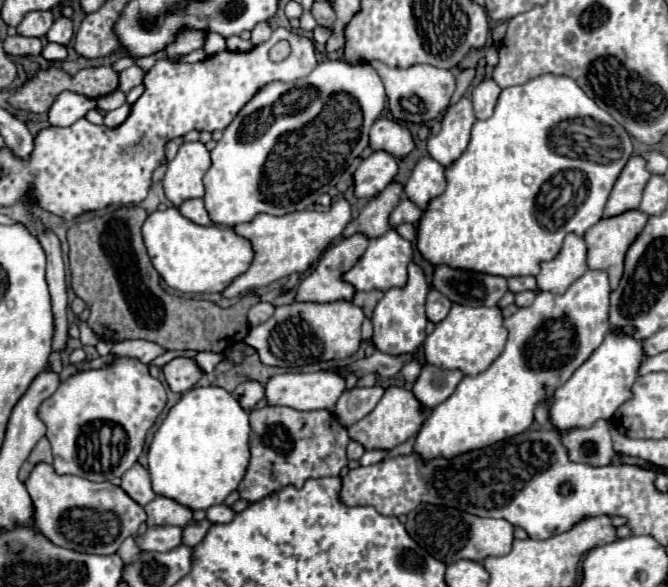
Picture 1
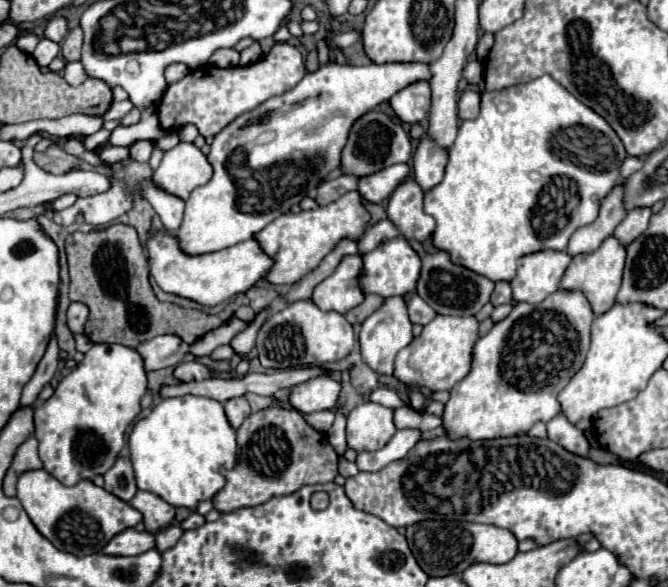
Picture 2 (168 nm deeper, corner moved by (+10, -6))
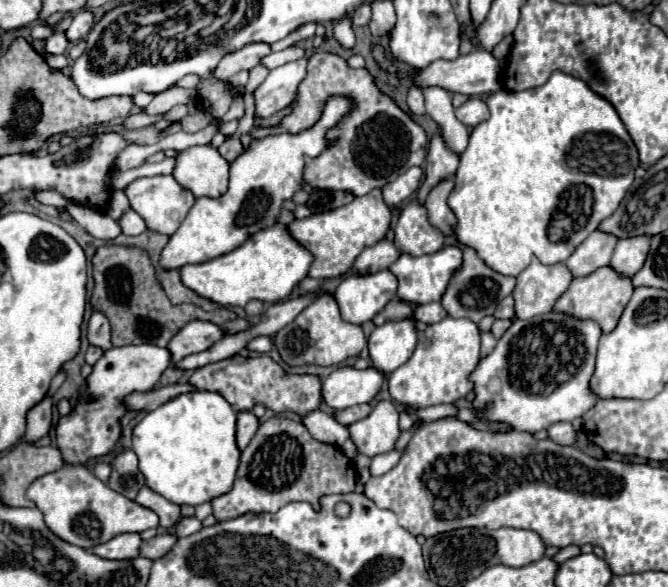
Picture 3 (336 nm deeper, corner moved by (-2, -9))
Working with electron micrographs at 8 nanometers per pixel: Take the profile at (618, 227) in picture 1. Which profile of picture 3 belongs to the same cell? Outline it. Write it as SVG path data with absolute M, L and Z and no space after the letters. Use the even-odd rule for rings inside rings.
M600 267L600 271L594 271L592 275L588 275L584 279L572 279L568 291L556 301L552 311L570 315L580 321L592 319L600 325L602 333L610 333L618 325L618 319L620 319L626 303L630 301L632 291L634 291L634 287L632 287L630 279L620 279L620 275L616 275L616 271L612 271L612 267Z

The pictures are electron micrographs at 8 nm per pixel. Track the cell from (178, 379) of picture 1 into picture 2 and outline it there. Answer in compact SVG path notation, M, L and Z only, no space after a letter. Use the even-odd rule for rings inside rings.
M182 362L174 368L174 378L178 382L192 382L192 380L204 380L210 378L210 370L202 366L200 362Z

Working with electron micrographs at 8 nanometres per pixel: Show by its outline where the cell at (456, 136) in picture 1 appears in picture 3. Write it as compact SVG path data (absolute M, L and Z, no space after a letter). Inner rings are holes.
M444 179L438 183L438 187L432 189L432 193L426 199L426 211L428 211L428 221L434 229L438 229L442 235L452 235L456 229L456 215L448 207L448 195L454 187L452 179Z

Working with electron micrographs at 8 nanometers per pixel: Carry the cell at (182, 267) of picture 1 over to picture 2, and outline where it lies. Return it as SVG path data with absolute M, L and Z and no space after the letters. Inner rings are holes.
M150 230L146 240L146 252L148 252L150 276L164 292L194 300L202 306L216 306L234 294L246 292L272 266L272 260L262 252L258 242L252 238L218 252L192 256L180 248L176 236L160 230Z

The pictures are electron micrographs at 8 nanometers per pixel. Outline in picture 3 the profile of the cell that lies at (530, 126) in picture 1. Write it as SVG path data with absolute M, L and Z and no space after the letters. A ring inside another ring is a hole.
M554 71L542 87L496 91L486 103L490 119L472 129L470 143L460 157L454 191L448 199L458 217L458 241L476 249L488 267L510 277L520 275L532 255L544 265L566 261L598 223L616 211L632 185L634 169L640 165L634 141L610 101L594 93L586 81L562 71Z

